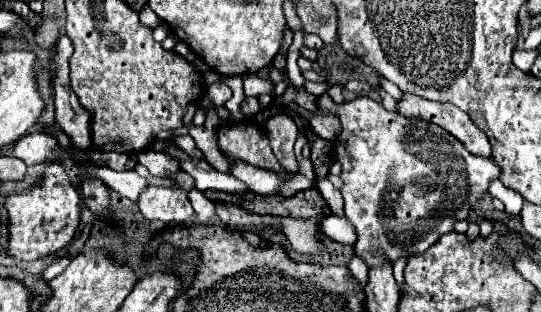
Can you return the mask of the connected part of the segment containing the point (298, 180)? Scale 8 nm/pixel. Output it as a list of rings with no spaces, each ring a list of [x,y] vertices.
[[[294,175],[290,181],[286,181],[286,185],[282,185],[282,189],[280,189],[280,193],[282,195],[286,195],[286,197],[290,197],[290,195],[294,195],[294,193],[298,193],[298,191],[306,191],[306,189],[312,189],[314,187],[314,183],[310,181],[310,179],[306,179],[304,175]]]

